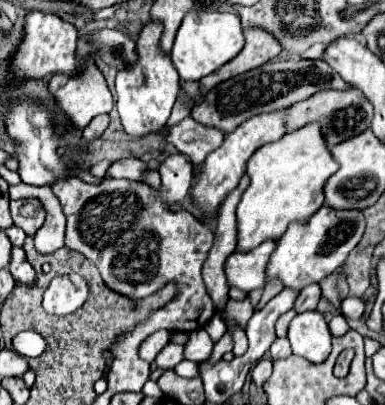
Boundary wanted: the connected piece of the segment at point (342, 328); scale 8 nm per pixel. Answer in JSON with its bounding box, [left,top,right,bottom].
[330,314,350,336]

